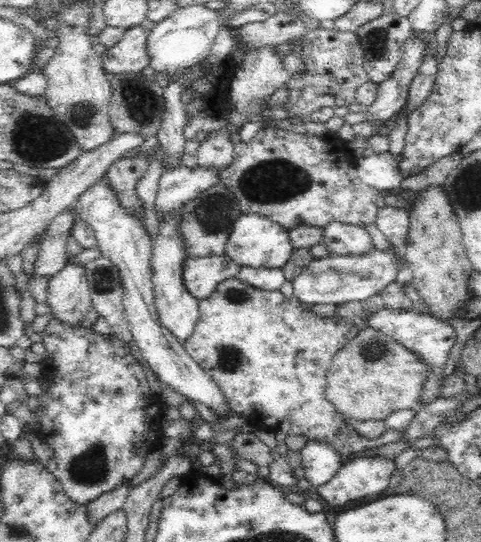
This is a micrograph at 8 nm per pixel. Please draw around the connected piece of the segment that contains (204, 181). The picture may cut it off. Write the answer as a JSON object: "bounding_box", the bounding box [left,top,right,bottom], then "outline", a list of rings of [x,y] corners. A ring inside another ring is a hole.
{"bounding_box":[155,166,219,219],"outline":[[[184,166],[164,171],[159,179],[155,200],[159,219],[174,215],[178,209],[183,209],[190,199],[212,187],[219,180],[219,173],[202,167],[188,169]]]}

